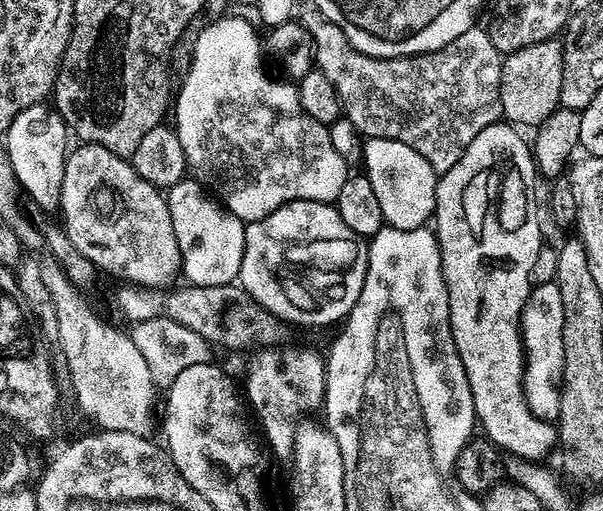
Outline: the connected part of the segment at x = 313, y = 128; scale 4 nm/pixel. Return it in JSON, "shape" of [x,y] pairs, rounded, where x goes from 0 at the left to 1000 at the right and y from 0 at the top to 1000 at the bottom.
{"shape":[[[371,31],[345,41],[332,57],[310,145],[287,192],[287,252],[300,274],[315,346],[406,438],[486,391],[554,399],[579,344],[579,321],[559,305],[544,249],[496,209],[494,174],[481,159],[461,160],[436,139],[436,114],[433,67],[406,37]]]}

